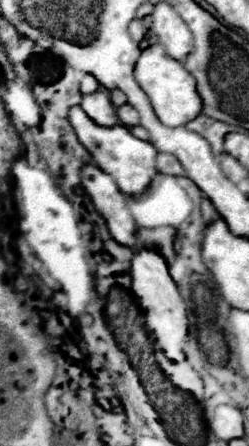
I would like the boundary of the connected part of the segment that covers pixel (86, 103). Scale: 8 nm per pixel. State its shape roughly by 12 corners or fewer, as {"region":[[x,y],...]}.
{"region":[[105,91],[85,95],[81,109],[101,127],[117,125]]}

